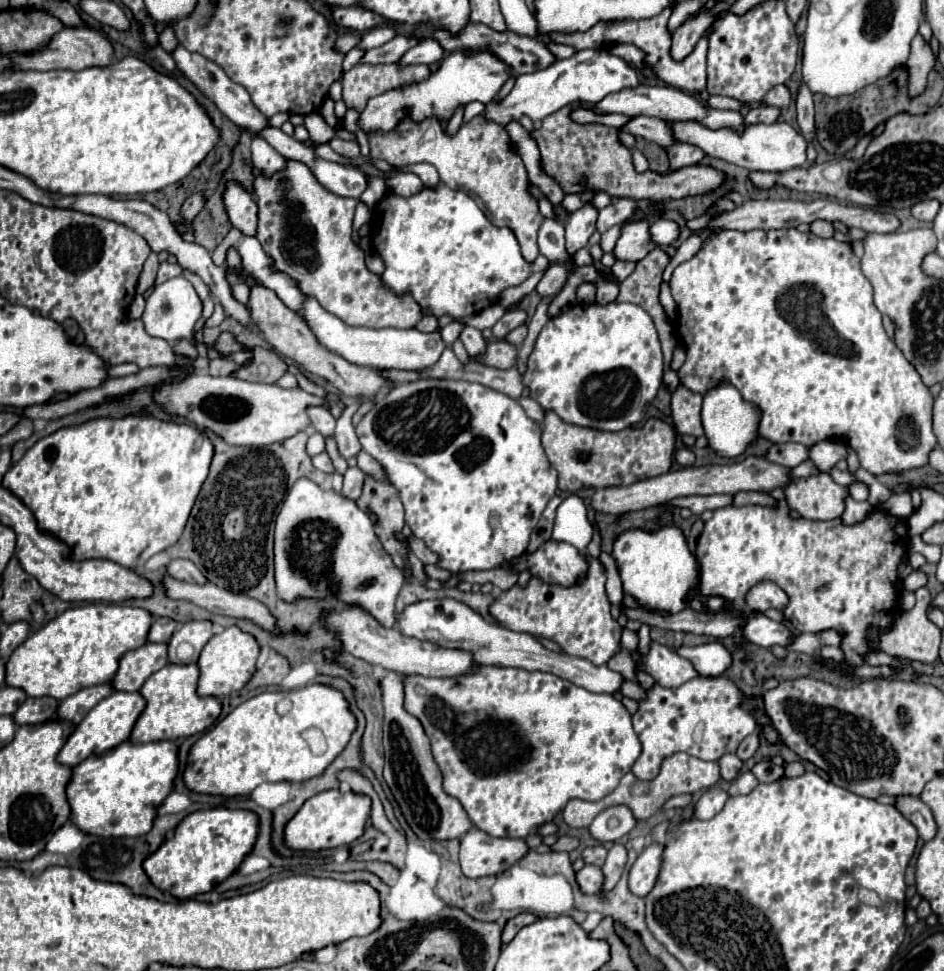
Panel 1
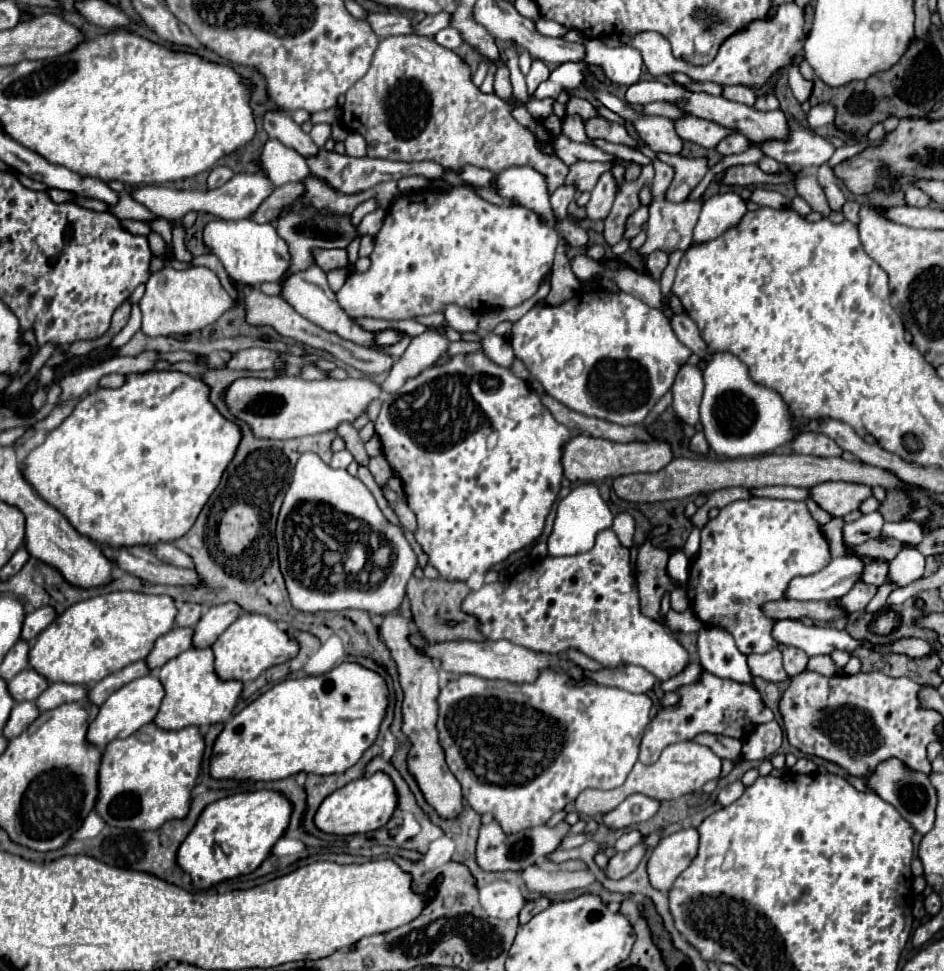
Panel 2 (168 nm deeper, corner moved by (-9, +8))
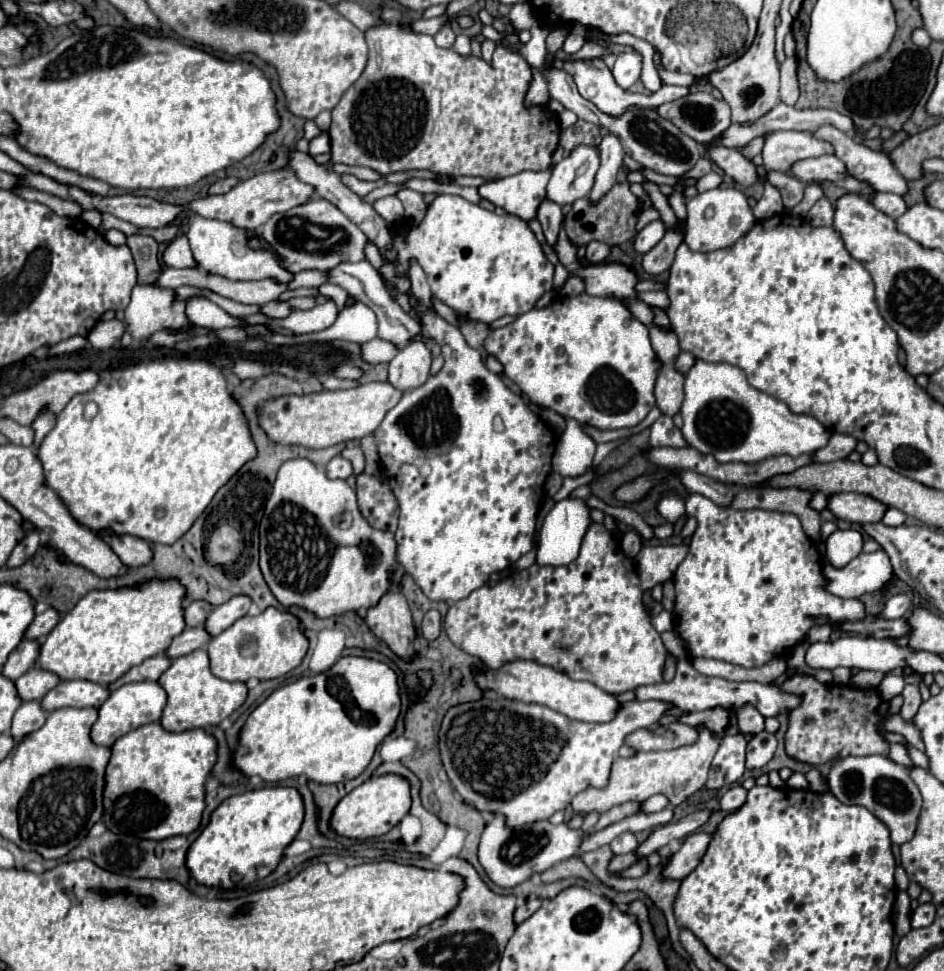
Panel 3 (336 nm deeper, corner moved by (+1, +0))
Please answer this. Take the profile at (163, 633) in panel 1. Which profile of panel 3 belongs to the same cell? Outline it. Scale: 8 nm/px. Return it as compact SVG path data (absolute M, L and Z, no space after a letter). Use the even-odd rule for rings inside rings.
M192 600L190 604L186 604L186 624L188 626L202 626L206 622L206 616L214 610L214 606L210 602L204 600Z

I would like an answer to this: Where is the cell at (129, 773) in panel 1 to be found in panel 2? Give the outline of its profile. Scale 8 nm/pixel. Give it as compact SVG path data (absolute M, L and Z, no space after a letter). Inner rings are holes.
M152 722L124 740L112 740L100 760L96 812L108 826L158 830L164 822L184 818L190 790L200 774L204 742L198 726L160 730Z

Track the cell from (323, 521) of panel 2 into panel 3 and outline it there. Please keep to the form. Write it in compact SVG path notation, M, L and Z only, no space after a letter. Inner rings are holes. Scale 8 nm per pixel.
M294 458L280 466L266 502L260 526L260 570L268 588L284 608L300 606L318 618L330 618L378 604L390 588L388 574L396 570L396 542L392 532L376 530L362 518L356 492L346 480L330 480L326 472L310 460Z

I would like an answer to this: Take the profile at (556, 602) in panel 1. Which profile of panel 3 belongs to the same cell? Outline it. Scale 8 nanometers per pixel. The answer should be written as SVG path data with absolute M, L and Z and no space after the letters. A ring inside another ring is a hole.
M598 522L588 526L580 554L574 562L566 566L532 564L502 582L476 588L468 598L458 600L448 608L444 630L460 650L480 658L490 670L498 670L514 660L532 660L566 672L574 680L588 680L608 694L622 694L636 690L638 686L662 682L664 660L668 656L660 634L650 622L650 612L642 604L640 578L634 560L624 556L620 540Z

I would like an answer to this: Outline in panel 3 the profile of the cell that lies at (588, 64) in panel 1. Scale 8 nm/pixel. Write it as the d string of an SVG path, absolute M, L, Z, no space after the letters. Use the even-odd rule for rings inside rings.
M626 52L616 58L614 64L614 80L620 88L630 88L642 70L642 54L640 52Z

